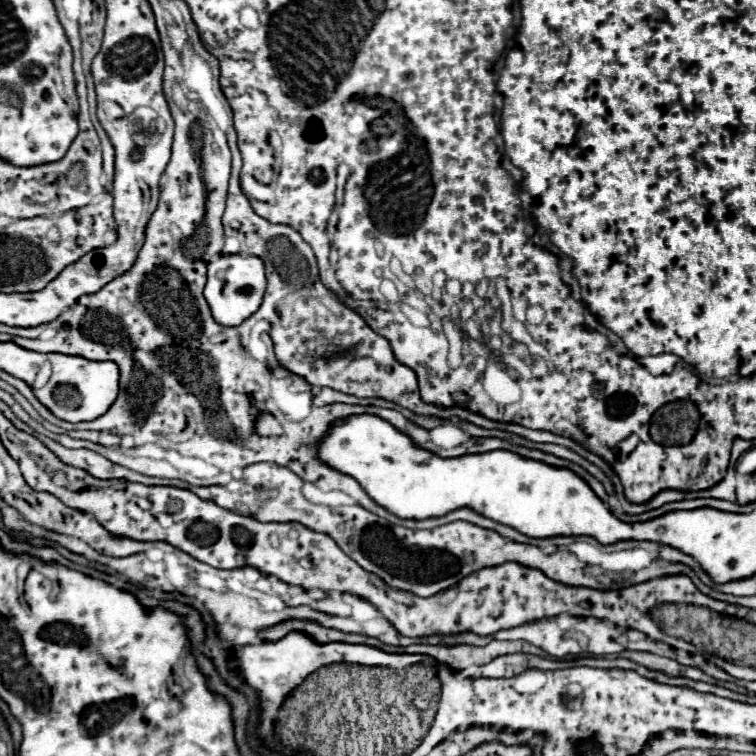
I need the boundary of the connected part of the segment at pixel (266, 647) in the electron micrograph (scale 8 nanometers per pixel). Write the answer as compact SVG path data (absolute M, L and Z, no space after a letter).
M288 633L280 641L266 641L260 645L246 645L240 651L234 651L232 661L236 665L236 671L246 679L246 683L258 693L260 697L260 725L258 735L266 735L268 729L274 727L274 721L280 717L280 705L286 699L286 695L298 687L310 673L316 669L330 665L330 663L360 663L360 665L380 665L380 667L392 667L402 669L404 665L414 665L416 661L424 661L424 665L434 663L432 657L426 655L396 655L396 653L384 653L370 645L348 645L348 643L328 643L320 645L312 641L304 633Z

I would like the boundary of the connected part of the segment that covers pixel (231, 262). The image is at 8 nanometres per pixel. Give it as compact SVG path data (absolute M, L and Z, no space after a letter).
M220 255L208 263L208 281L204 287L206 303L216 323L224 327L236 327L248 319L262 305L266 289L264 263L250 255Z

